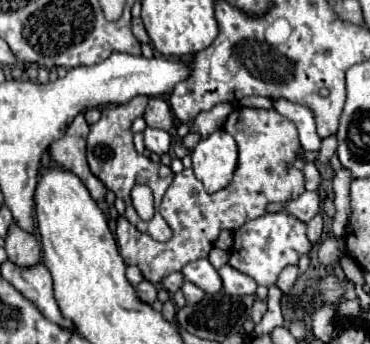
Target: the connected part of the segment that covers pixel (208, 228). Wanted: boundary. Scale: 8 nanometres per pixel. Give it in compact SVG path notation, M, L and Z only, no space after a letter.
M235 108L229 114L223 130L235 138L239 148L239 166L235 170L235 178L217 194L207 194L191 168L185 168L181 174L177 174L159 208L161 216L173 230L171 240L157 242L149 234L141 234L123 216L117 222L117 246L125 264L137 266L143 278L151 284L159 284L161 278L181 270L193 260L207 258L221 230L237 230L247 220L263 216L267 202L285 202L305 190L301 170L291 166L295 162L295 154L301 150L297 128L291 124L291 120L279 116L275 110Z

